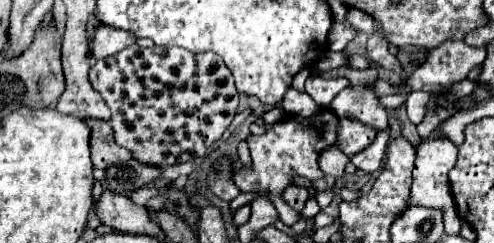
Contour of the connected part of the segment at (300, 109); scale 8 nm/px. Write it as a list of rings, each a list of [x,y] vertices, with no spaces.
[[[290,87],[290,91],[284,93],[282,107],[288,115],[302,115],[302,117],[312,117],[320,107],[314,103],[314,99],[306,91],[298,91]]]

